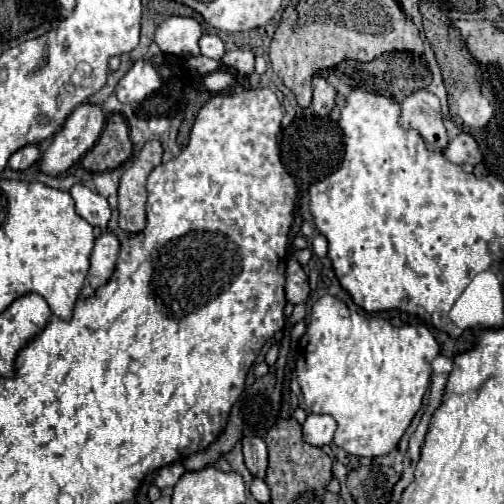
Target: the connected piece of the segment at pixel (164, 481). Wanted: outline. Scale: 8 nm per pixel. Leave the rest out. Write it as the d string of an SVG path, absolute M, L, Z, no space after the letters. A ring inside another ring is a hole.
M175 462L171 466L165 466L165 468L159 470L159 474L155 478L155 486L159 486L161 490L165 490L169 486L175 486L175 482L183 476L183 472L185 472L185 468L183 468L181 462Z

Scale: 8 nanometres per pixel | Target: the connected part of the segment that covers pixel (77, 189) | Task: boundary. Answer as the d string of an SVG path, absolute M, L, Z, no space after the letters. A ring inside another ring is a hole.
M75 184L71 188L71 196L75 200L75 210L81 218L85 218L95 228L107 230L107 224L111 218L111 208L101 194L89 190L83 184Z

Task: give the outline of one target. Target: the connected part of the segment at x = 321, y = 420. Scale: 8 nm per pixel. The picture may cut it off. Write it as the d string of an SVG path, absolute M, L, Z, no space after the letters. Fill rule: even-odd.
M309 414L303 424L303 438L311 446L327 446L331 444L335 430L337 430L337 422L333 416Z

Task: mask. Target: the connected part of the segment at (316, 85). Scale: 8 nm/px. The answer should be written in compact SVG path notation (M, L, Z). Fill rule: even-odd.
M321 76L313 78L313 112L317 116L327 116L335 106L335 90Z

